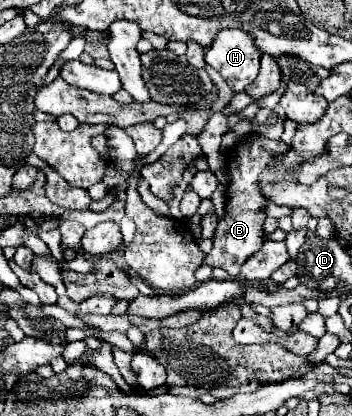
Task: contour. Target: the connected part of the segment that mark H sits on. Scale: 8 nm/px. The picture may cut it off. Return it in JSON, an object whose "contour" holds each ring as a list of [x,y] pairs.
{"contour":[[[223,29],[217,33],[215,41],[211,43],[209,51],[205,53],[205,61],[219,71],[223,81],[233,89],[233,91],[243,91],[259,73],[259,57],[261,51],[253,45],[253,37],[247,35],[241,29]]]}

